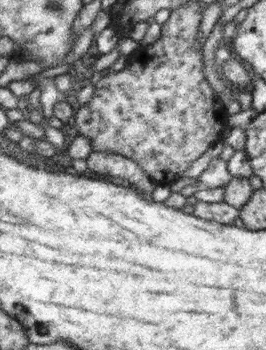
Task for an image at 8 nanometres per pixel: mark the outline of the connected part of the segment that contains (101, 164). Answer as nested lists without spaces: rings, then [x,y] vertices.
[[[95,151],[86,162],[92,172],[124,179],[137,191],[150,194],[156,187],[156,183],[142,173],[143,169],[135,161],[122,157],[122,155],[112,155],[107,151]]]

